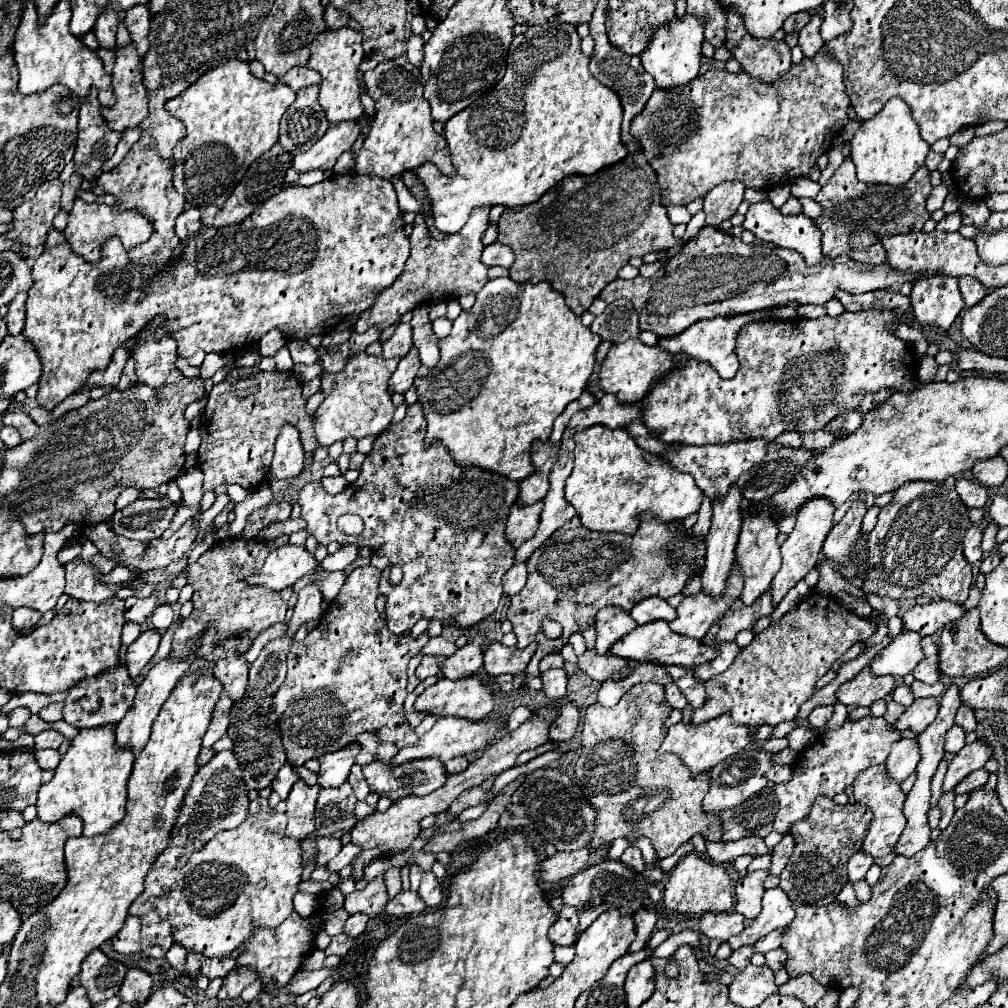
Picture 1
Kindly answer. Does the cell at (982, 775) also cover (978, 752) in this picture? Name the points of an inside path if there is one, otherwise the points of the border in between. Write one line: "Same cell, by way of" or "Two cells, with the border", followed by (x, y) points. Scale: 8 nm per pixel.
Two cells, with the border (954, 790), (968, 774), (983, 768)

